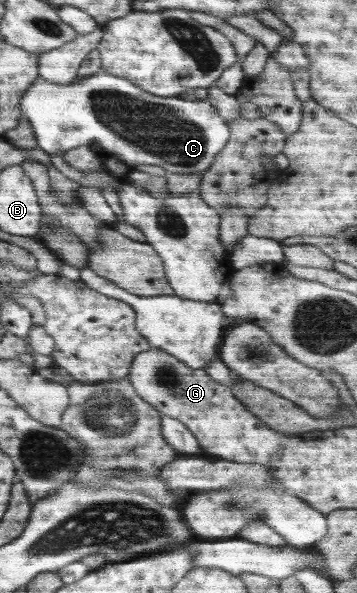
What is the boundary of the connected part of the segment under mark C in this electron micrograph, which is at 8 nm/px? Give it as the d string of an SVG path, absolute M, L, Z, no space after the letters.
M104 69L96 71L92 77L84 77L78 81L74 79L66 85L50 83L39 77L28 87L28 91L24 91L20 99L20 110L22 117L32 124L37 148L50 157L62 157L68 150L90 146L96 142L102 147L105 156L113 156L128 165L155 165L165 169L167 173L202 176L229 140L227 121L206 99L188 101L179 95L158 97L142 91L128 79L106 73Z

